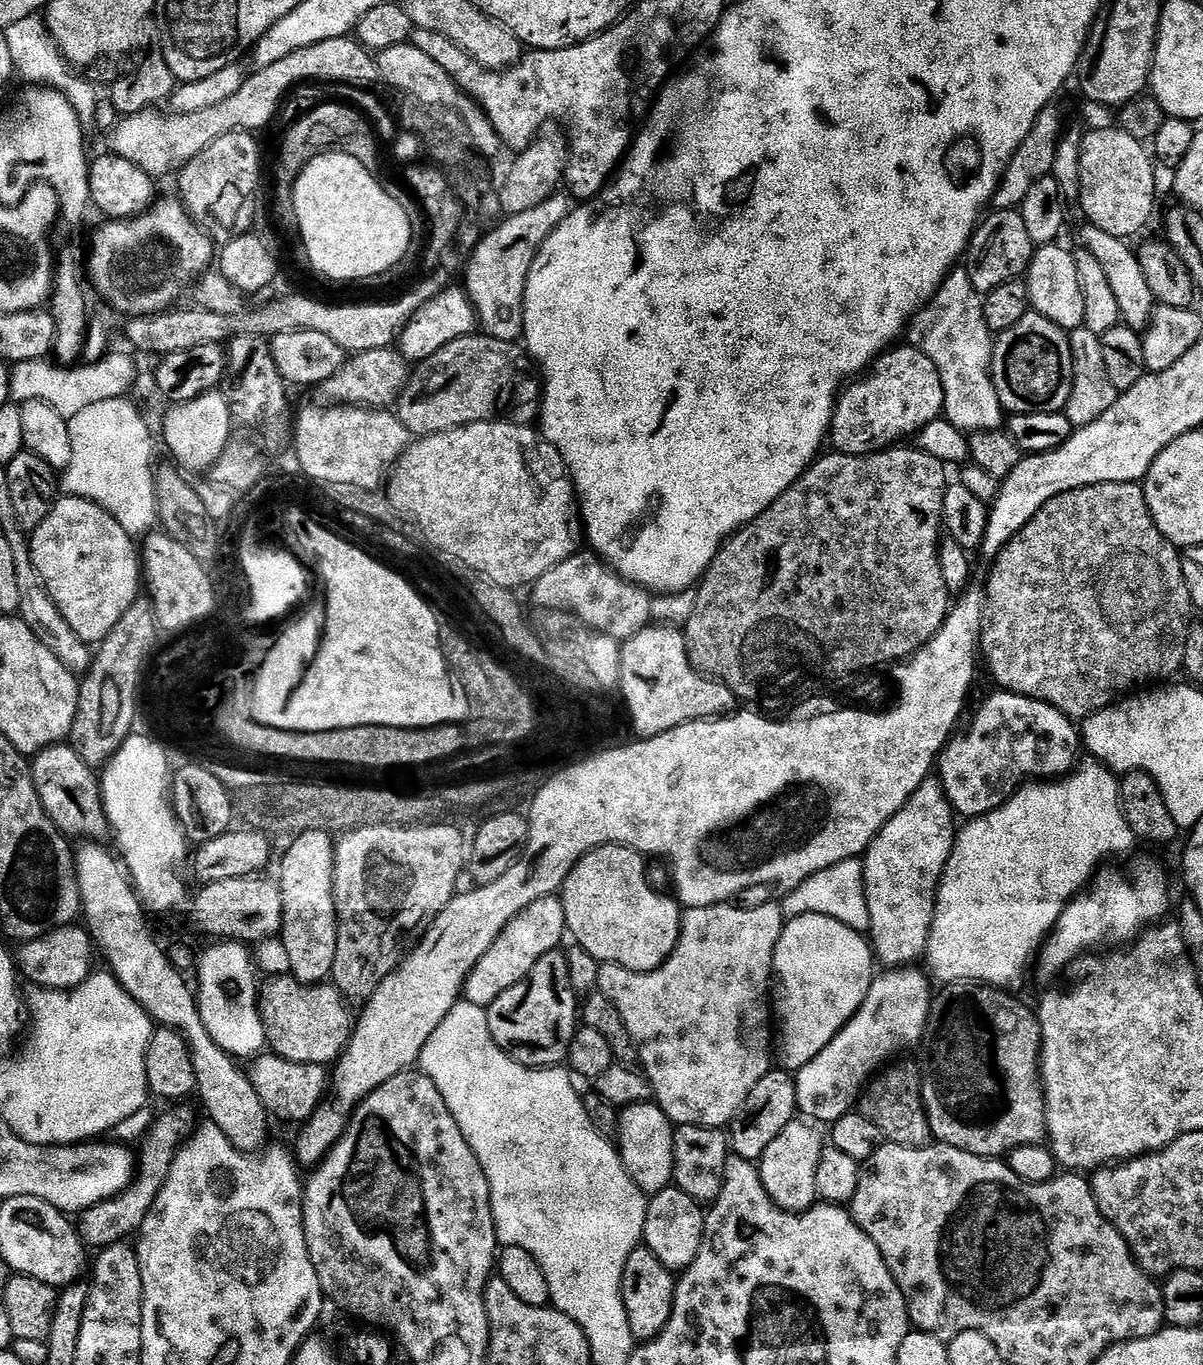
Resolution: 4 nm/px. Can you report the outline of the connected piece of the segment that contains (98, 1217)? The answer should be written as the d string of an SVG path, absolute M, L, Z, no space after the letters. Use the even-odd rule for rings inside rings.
M180 1102L169 1107L172 1108L169 1112L162 1113L153 1122L152 1129L145 1134L144 1141L140 1144L140 1158L138 1154L138 1163L135 1165L131 1183L118 1195L111 1196L109 1200L104 1200L101 1204L79 1213L78 1231L81 1240L89 1249L103 1250L112 1244L127 1241L139 1233L140 1227L144 1225L144 1219L155 1209L156 1199L168 1180L177 1154L198 1127L195 1110L187 1108L186 1105L187 1103Z

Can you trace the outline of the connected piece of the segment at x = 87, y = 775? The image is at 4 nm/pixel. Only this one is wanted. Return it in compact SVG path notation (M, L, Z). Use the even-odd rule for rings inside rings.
M64 742L43 748L31 757L30 771L38 798L60 832L72 838L102 838L100 836L107 835L97 773L79 757L75 749Z

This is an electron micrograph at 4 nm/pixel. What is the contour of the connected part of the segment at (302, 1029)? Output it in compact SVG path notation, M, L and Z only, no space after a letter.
M291 974L283 975L265 984L263 981L258 992L267 1047L283 1060L295 1064L335 1065L352 1041L353 1009L331 982L309 986L300 984Z

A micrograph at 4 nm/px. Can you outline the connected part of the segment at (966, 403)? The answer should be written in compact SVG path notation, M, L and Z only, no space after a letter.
M953 270L947 274L923 316L932 325L924 332L922 351L938 366L942 378L943 415L965 434L993 431L992 420L1002 416L1000 402L991 389L994 333L986 326L984 296L974 290L967 271Z

